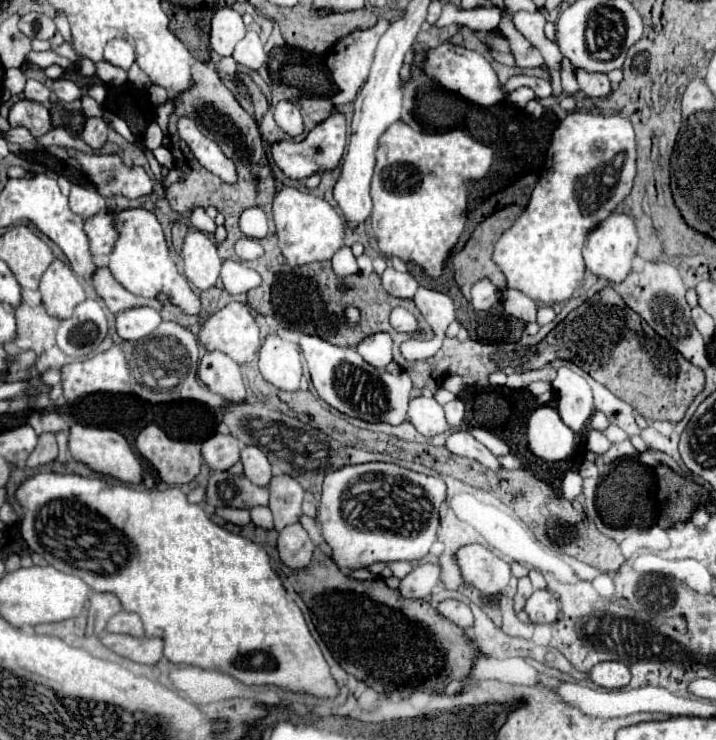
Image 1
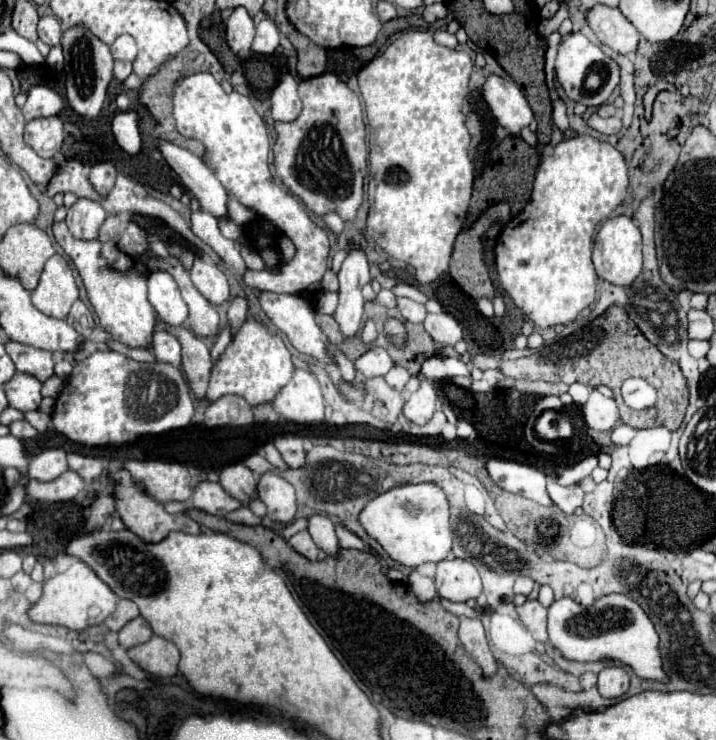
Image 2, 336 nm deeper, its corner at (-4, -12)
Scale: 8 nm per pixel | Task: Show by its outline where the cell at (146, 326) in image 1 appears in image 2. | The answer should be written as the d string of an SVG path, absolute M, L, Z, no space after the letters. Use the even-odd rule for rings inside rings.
M155 332L149 350L153 352L153 356L159 362L169 362L175 366L181 364L181 346L175 340L175 336L171 336L167 332Z

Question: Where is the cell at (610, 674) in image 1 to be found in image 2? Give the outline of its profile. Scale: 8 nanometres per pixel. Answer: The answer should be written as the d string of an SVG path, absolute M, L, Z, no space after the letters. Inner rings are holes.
M609 666L599 672L599 682L597 682L599 694L603 698L619 698L629 690L629 674L625 668Z

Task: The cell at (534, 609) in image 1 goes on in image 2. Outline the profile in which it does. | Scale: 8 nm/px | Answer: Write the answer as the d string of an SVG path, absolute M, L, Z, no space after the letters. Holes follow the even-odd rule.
M609 594L599 598L593 606L587 606L587 608L573 602L571 598L555 600L549 606L547 634L549 634L549 642L567 660L575 660L575 662L619 660L631 666L633 672L641 678L667 682L667 674L661 668L657 632L651 620L641 610L641 606L629 596Z

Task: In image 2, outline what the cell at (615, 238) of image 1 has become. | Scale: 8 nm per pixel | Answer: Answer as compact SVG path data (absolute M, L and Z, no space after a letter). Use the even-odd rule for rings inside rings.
M615 216L601 226L595 236L593 264L599 278L617 286L629 286L641 274L641 232L635 226L633 218Z

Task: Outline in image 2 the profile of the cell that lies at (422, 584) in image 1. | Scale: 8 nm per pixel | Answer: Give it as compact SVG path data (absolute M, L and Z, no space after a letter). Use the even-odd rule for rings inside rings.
M461 558L437 564L435 586L439 598L451 602L467 602L469 598L477 598L481 594L481 580L475 566Z

